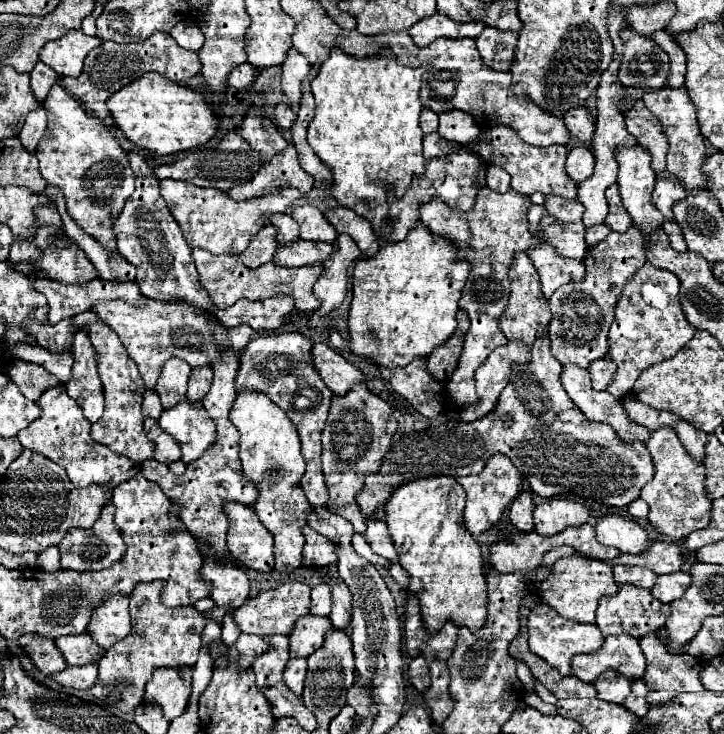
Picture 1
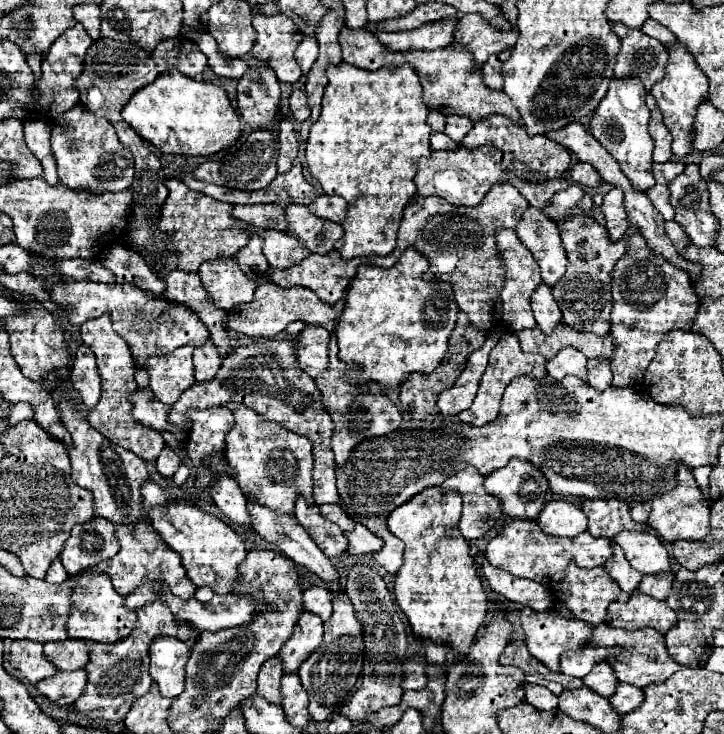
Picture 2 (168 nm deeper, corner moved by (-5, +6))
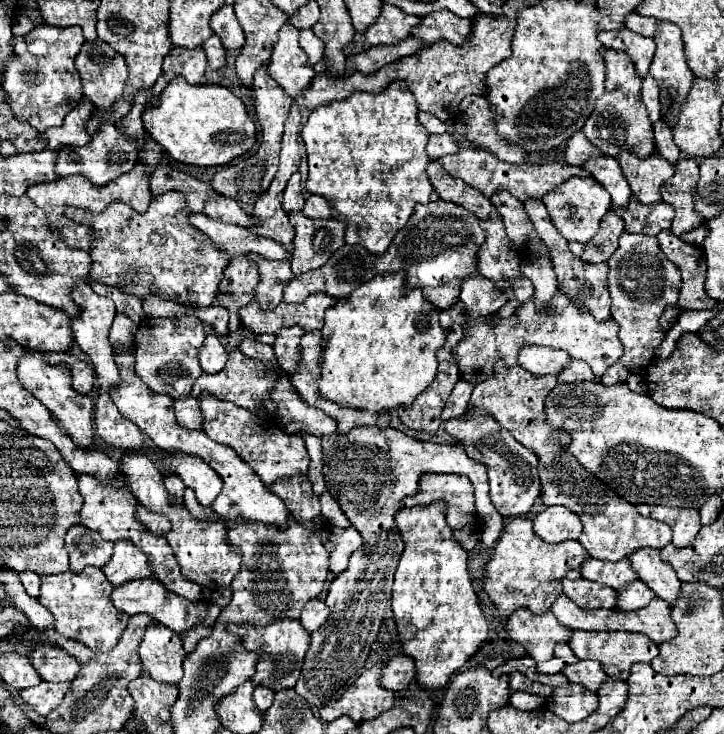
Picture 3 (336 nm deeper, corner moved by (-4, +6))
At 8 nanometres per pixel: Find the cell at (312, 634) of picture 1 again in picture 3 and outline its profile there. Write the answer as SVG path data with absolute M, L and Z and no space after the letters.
M281 619L281 621L275 621L267 627L231 625L231 633L237 633L239 637L243 637L243 643L247 649L257 651L259 647L263 647L263 655L259 657L253 683L263 683L265 687L271 687L273 691L279 691L285 687L295 687L295 681L297 681L301 667L303 667L303 657L309 649L309 643L311 643L311 633L305 631L297 619Z

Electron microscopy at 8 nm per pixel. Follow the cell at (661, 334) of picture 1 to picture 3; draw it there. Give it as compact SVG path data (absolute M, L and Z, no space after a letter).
M623 233L619 237L619 247L611 255L609 263L609 293L611 293L611 317L619 323L619 339L625 347L623 357L611 365L601 377L603 385L625 383L631 375L643 373L653 357L655 349L663 341L663 329L659 317L665 307L679 303L681 275L679 269L659 251L657 237Z

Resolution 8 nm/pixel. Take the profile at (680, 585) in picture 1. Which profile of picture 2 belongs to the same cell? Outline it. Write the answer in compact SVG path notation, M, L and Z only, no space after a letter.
M644 575L640 585L638 585L638 593L644 593L644 595L650 595L658 601L664 601L670 593L670 587L672 587L672 579L674 575Z

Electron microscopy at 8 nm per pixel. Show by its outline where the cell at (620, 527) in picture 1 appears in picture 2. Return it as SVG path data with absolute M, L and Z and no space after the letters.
M622 531L614 543L622 547L630 565L644 575L666 575L672 571L666 545L654 533Z

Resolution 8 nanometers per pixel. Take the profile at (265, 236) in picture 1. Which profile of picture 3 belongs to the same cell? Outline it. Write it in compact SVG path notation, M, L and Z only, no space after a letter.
M237 255L229 261L223 281L219 285L219 291L223 291L223 299L219 299L221 307L227 307L231 311L231 335L239 329L239 307L247 305L255 297L255 287L259 283L259 269L257 263L249 255Z

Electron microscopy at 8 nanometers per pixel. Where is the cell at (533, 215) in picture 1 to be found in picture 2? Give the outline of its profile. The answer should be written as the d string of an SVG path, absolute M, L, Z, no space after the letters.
M528 207L516 225L516 235L518 239L530 249L534 255L540 271L542 271L542 281L548 285L556 285L560 277L566 271L566 251L560 241L558 227L544 211L536 207Z

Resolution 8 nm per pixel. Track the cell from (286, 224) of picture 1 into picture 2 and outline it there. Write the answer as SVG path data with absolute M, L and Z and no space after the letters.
M234 205L230 215L234 219L240 219L248 225L262 227L262 229L276 229L286 231L286 217L284 209L278 205Z

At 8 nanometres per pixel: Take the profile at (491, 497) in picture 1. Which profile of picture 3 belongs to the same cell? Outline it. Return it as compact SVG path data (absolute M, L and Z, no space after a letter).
M423 475L419 493L407 497L407 507L429 505L431 501L447 503L447 523L453 529L463 529L477 521L477 509L473 499L473 485L465 475Z

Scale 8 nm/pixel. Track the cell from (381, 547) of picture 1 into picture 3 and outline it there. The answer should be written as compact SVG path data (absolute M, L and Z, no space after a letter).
M333 525L325 527L325 531L321 533L321 541L331 555L329 569L333 573L341 573L345 569L351 553L363 549L363 539L361 539L359 531L355 531L355 527L347 527L347 529L333 527Z

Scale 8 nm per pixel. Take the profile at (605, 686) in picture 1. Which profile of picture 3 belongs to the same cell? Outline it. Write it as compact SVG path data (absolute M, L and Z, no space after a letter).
M585 659L585 661L579 661L571 667L565 667L563 673L567 675L567 679L571 683L577 683L577 685L583 685L587 689L591 689L593 693L605 683L607 679L607 673L603 671L601 663L597 661L591 661L591 659Z

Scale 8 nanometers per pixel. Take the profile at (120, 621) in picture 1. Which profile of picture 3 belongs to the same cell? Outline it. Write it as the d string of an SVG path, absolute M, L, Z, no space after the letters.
M85 567L81 573L65 571L59 575L43 575L39 603L53 613L55 631L59 635L81 641L95 651L111 651L129 623L129 615L113 607L111 591L113 585L107 583L107 577L101 569Z

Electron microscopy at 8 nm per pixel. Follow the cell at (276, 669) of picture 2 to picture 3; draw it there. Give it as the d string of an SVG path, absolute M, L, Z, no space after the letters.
M257 685L255 687L255 693L253 693L253 699L255 699L255 705L261 711L265 711L273 703L273 691L269 687L265 687L265 685Z

